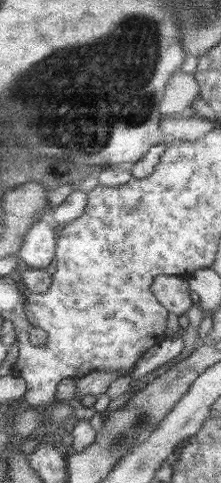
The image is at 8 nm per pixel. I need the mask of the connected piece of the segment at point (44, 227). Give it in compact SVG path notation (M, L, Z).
M48 218L38 219L26 232L18 256L30 267L46 269L54 260L57 229Z

